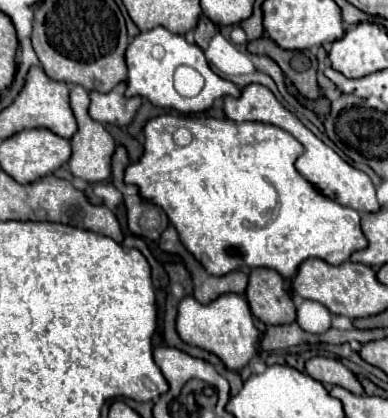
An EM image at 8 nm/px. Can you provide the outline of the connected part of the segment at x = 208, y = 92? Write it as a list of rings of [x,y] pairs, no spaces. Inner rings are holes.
[[[156,27],[152,31],[136,35],[134,41],[128,45],[124,57],[126,57],[126,67],[128,67],[126,97],[146,97],[152,105],[168,107],[168,109],[174,109],[174,111],[180,111],[180,113],[202,113],[202,111],[212,107],[214,99],[220,99],[220,97],[226,97],[226,95],[230,95],[230,97],[240,95],[240,89],[234,83],[218,77],[208,67],[208,61],[206,61],[202,49],[196,43],[188,43],[182,35],[170,33],[164,27]],[[178,65],[190,65],[206,79],[204,89],[192,99],[178,95],[174,85],[172,85],[172,73]]]

